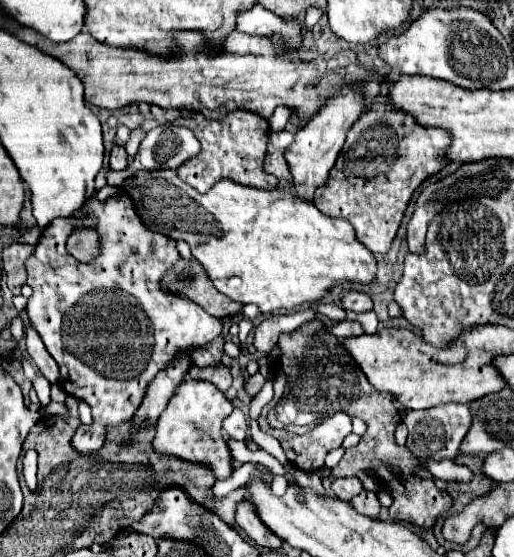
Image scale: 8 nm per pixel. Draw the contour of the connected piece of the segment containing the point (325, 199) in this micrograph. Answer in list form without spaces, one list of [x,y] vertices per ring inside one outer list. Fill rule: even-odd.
[[[392,75],[382,79],[378,97],[370,105],[370,109],[356,121],[356,125],[348,131],[344,151],[334,165],[338,175],[344,173],[344,177],[328,177],[328,181],[320,189],[320,193],[314,195],[314,205],[324,215],[348,219],[356,229],[356,237],[374,253],[388,253],[392,239],[396,237],[396,231],[402,223],[402,217],[404,217],[404,211],[408,207],[412,193],[420,187],[422,181],[436,175],[450,163],[446,159],[446,151],[452,143],[452,135],[448,131],[434,129],[434,127],[420,127],[412,115],[402,113],[398,107],[394,107],[388,99],[390,83],[394,83]]]

